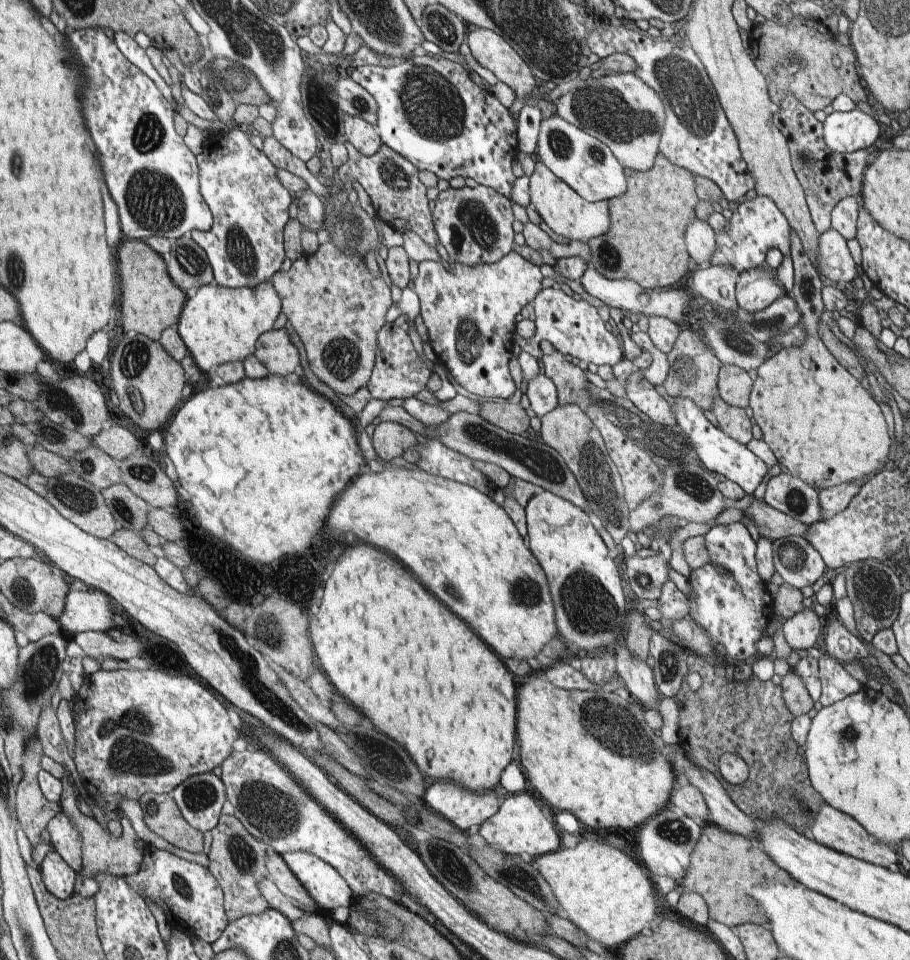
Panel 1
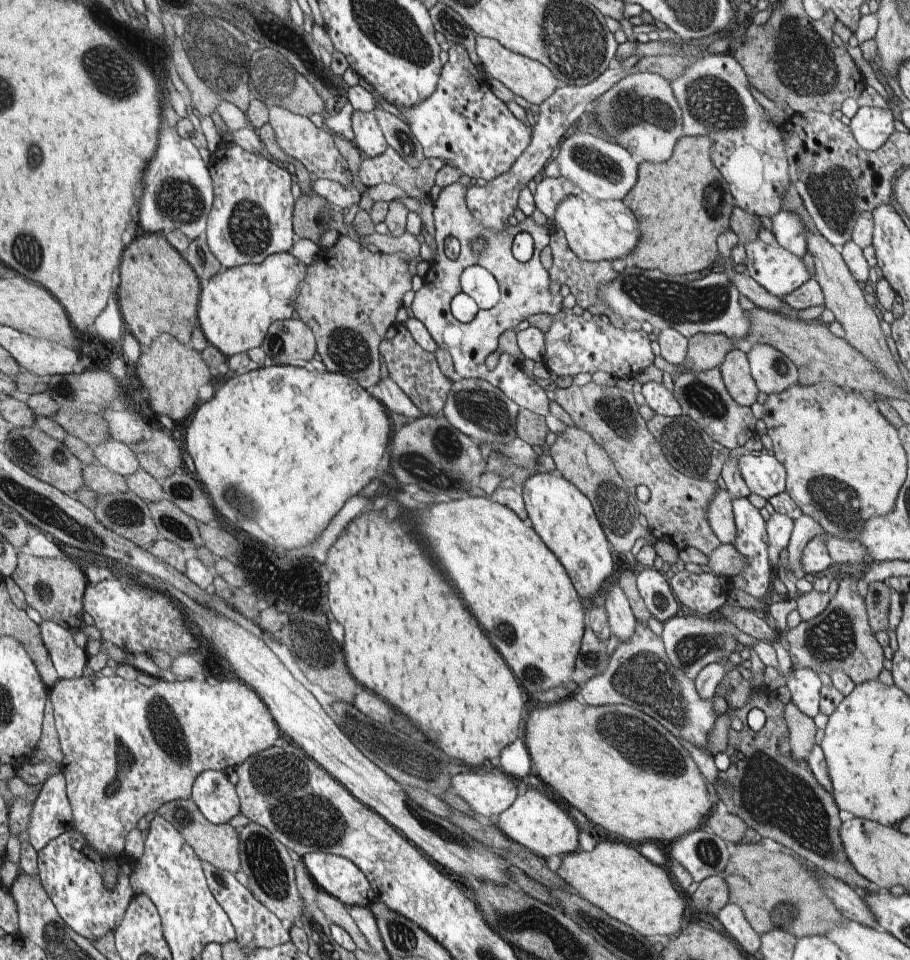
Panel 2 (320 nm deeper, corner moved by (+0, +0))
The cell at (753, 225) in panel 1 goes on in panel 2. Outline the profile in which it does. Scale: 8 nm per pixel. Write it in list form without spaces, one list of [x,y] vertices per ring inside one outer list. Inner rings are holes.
[[[781,210],[771,220],[771,232],[778,244],[797,257],[803,258],[807,251],[807,238],[809,237],[809,230],[805,222],[790,210]]]

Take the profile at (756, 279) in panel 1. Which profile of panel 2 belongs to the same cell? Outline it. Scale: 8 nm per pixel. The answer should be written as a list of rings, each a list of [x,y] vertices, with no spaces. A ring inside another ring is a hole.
[[[761,241],[744,243],[747,254],[746,262],[743,266],[750,278],[753,278],[762,288],[766,289],[770,294],[780,297],[790,294],[799,286],[802,286],[808,279],[812,278],[803,258],[797,257],[794,253],[779,246],[772,246]]]

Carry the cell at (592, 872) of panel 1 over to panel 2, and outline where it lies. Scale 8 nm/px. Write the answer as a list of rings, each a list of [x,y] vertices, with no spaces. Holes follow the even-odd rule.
[[[624,840],[616,842],[600,842],[590,852],[576,851],[562,856],[562,866],[556,871],[576,893],[587,901],[602,909],[608,916],[627,924],[641,935],[650,936],[675,936],[685,925],[684,912],[686,906],[690,906],[689,897],[682,896],[678,889],[674,888],[672,880],[666,868],[658,866],[644,858],[634,844]]]

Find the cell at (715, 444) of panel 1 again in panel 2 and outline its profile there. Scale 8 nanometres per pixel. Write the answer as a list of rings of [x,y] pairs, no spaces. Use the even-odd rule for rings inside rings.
[[[748,452],[739,458],[739,469],[751,492],[766,500],[786,490],[787,472],[775,455],[753,456]]]

